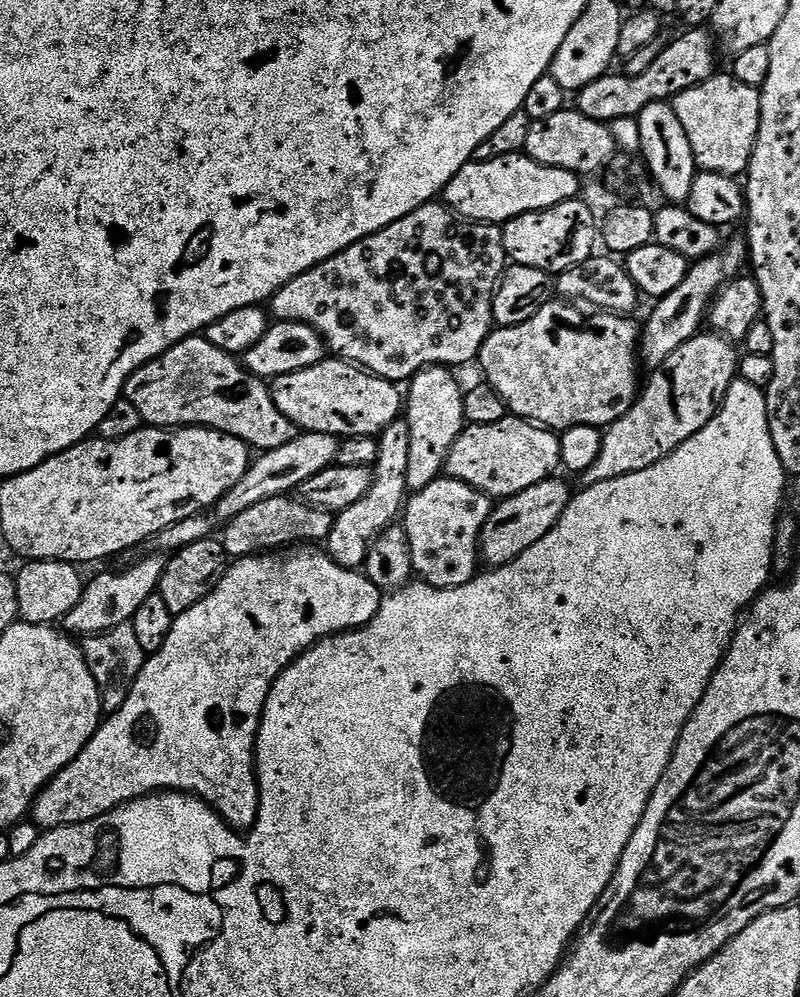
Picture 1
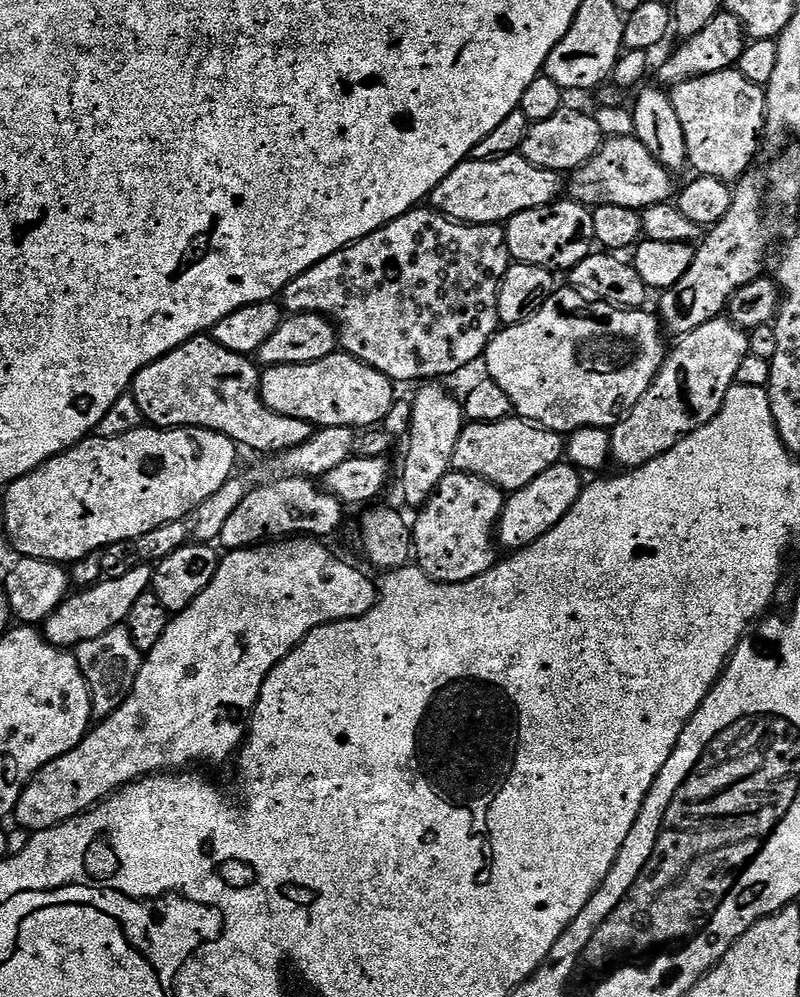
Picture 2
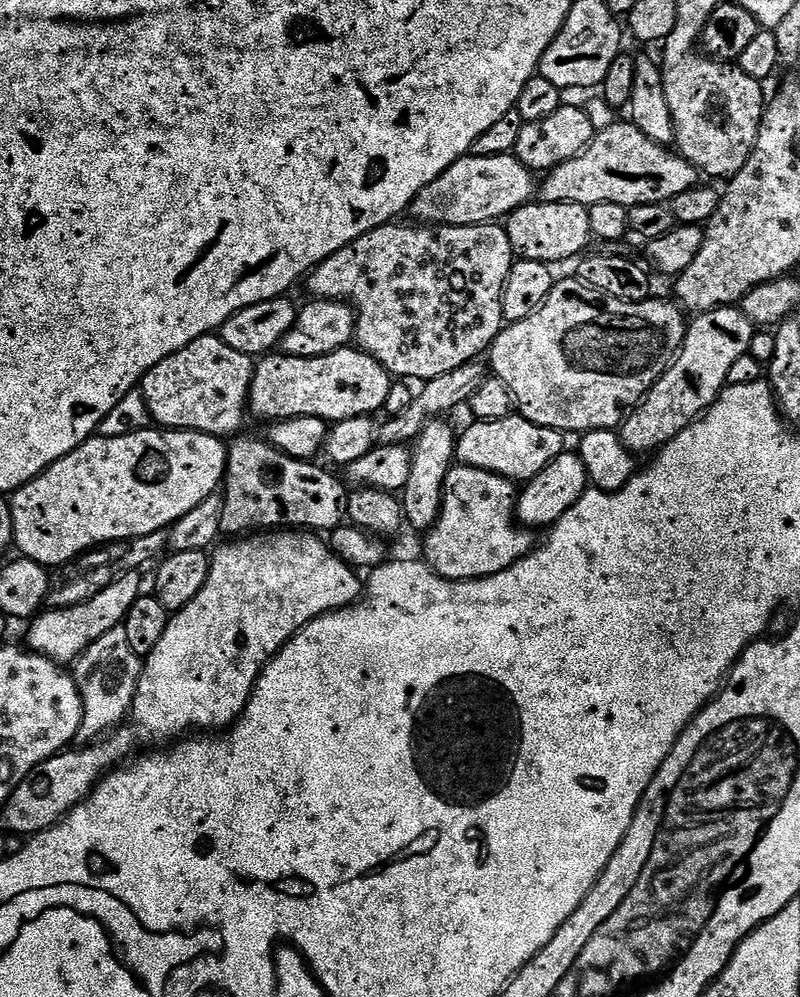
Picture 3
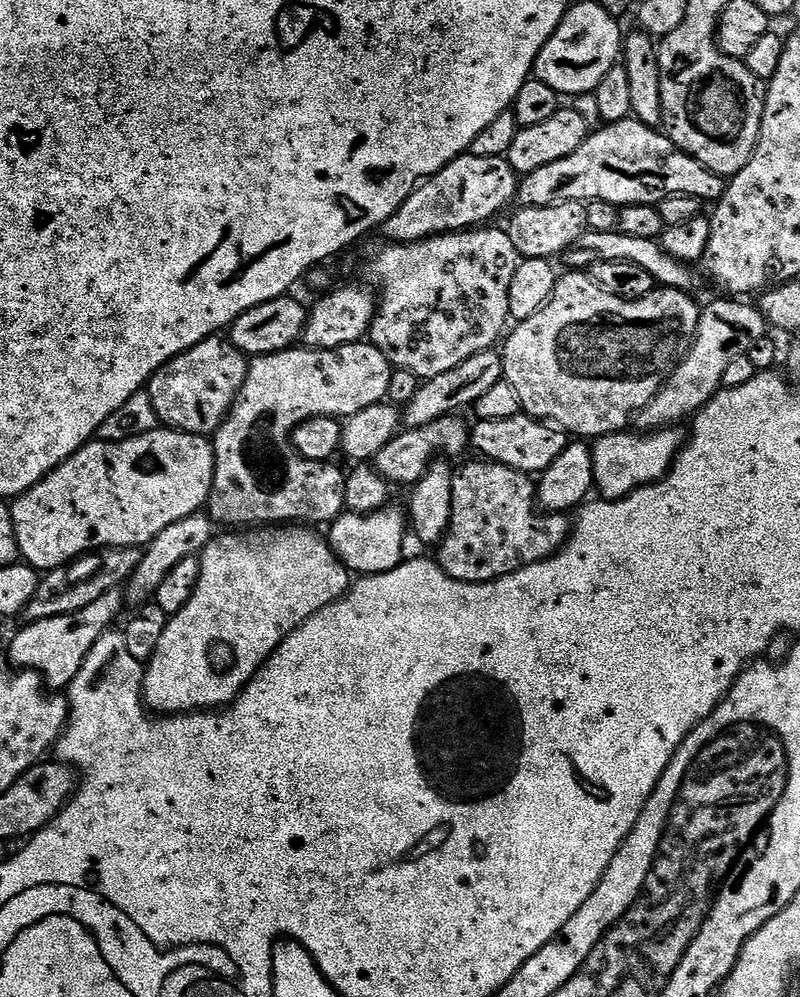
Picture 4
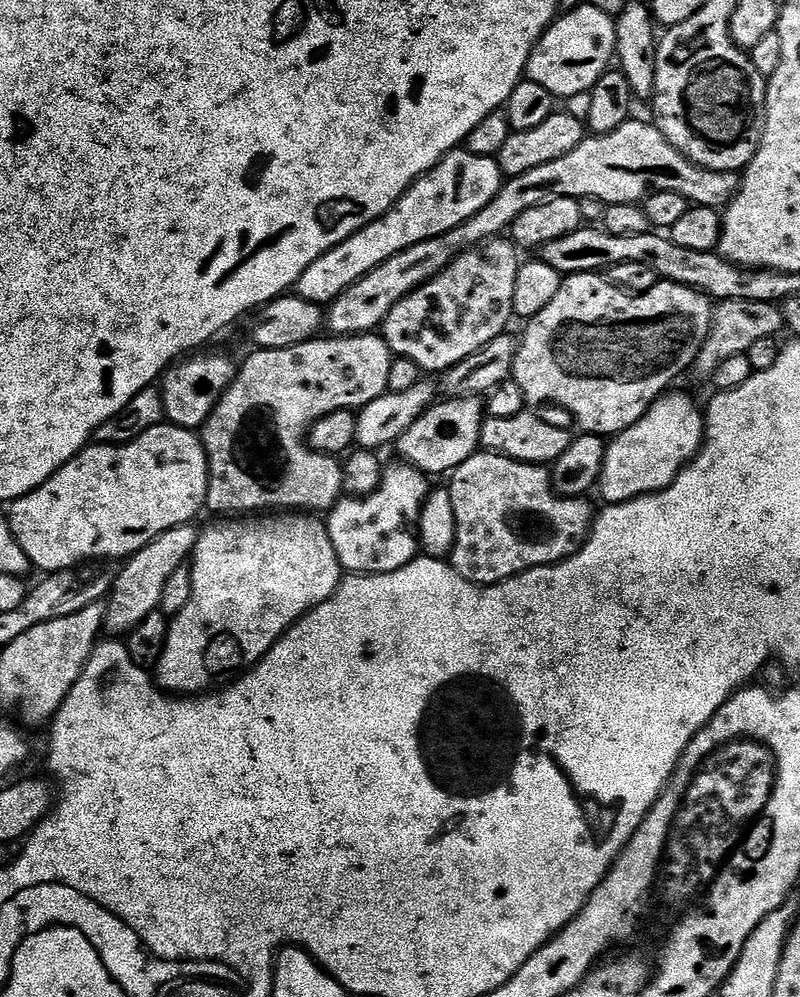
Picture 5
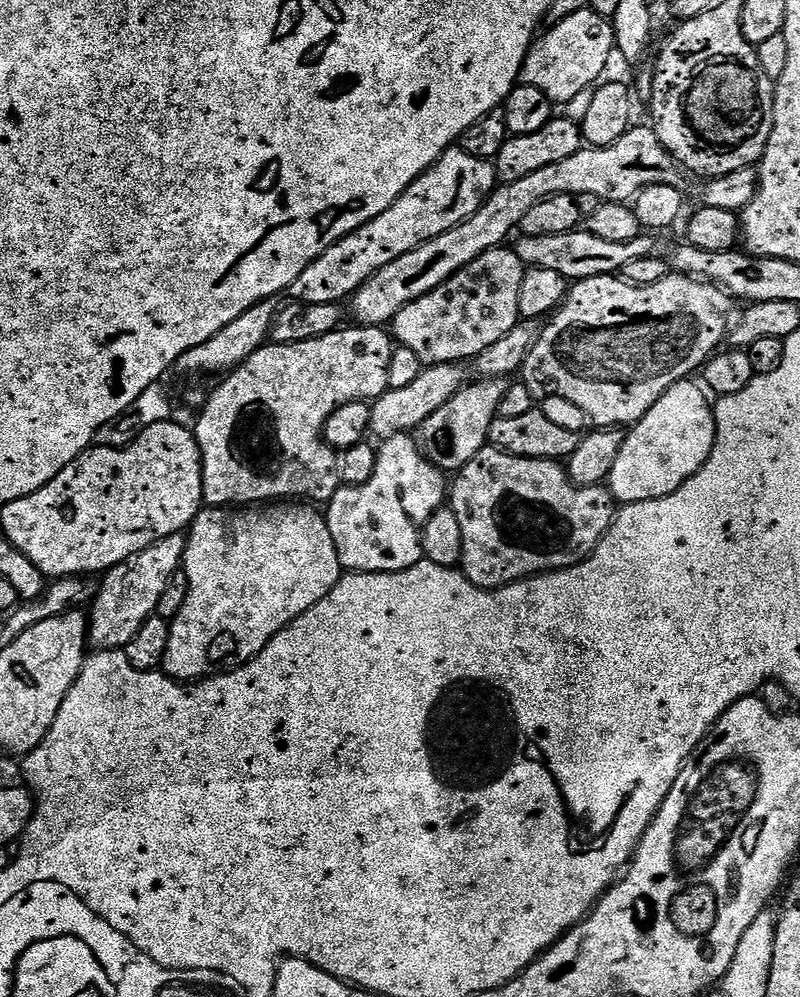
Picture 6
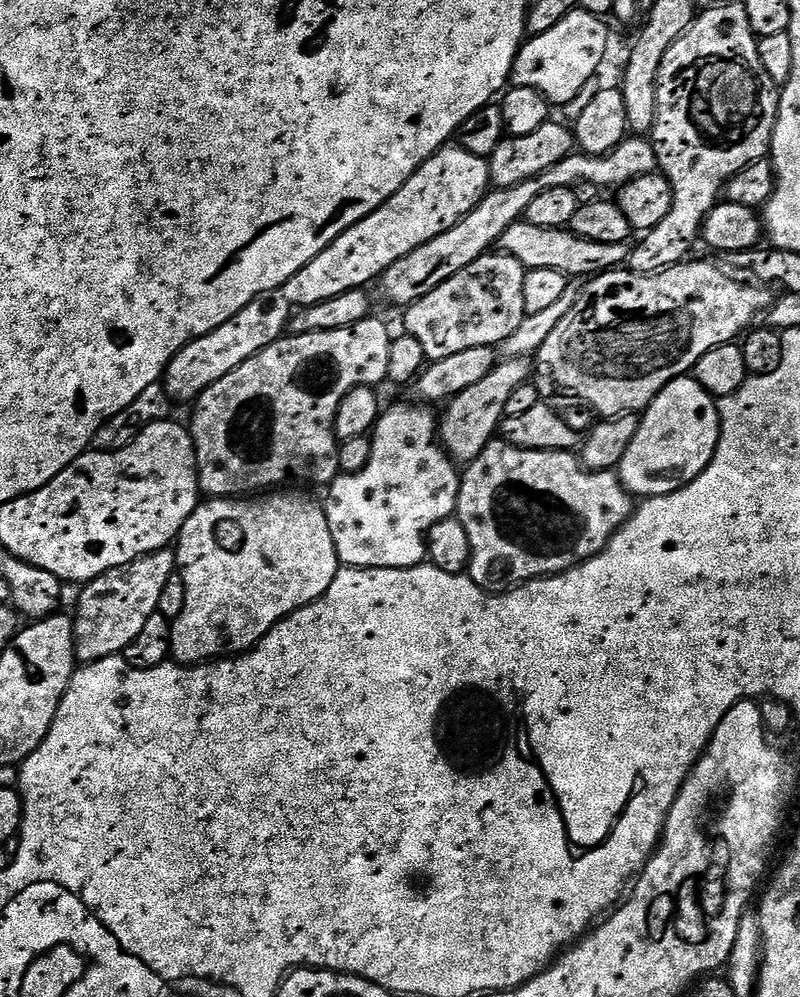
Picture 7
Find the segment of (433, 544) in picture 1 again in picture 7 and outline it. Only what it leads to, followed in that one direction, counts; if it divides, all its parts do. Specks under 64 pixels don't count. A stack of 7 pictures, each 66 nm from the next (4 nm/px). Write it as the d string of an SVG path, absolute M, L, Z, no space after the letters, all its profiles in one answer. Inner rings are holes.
M493 438L482 454L463 469L460 477L455 519L462 522L466 538L470 538L472 557L466 575L485 592L499 594L529 580L569 572L591 556L597 556L633 511L633 497L615 471L590 472L572 450L526 450Z

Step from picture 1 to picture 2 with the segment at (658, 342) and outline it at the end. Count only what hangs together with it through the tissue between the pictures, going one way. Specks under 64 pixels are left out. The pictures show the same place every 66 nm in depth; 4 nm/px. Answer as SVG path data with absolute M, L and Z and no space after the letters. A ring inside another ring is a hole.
M752 170L735 181L730 210L719 222L711 225L703 239L695 245L696 253L694 262L690 262L690 270L682 274L675 286L663 289L661 296L664 297L660 300L660 312L658 311L663 327L671 335L673 332L673 337L679 338L690 334L690 330L698 330L698 326L706 322L723 317L732 295L742 290L742 286L746 286L750 281L761 279L763 272L760 271L764 268L764 259L768 256L768 243L771 240L772 236L768 233L768 208L764 205L764 180L756 170Z

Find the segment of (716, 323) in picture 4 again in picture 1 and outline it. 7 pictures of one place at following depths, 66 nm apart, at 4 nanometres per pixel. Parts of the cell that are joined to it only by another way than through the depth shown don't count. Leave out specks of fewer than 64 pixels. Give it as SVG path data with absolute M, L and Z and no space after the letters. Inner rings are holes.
M697 334L691 336L685 344L678 344L674 354L662 362L662 366L651 373L648 385L643 385L642 391L637 395L636 401L630 406L630 410L620 420L614 421L603 429L600 438L598 458L594 458L591 468L579 473L578 480L584 488L594 486L600 480L610 478L622 478L626 474L634 474L638 470L646 470L646 466L654 466L662 458L666 458L686 438L694 438L710 418L716 416L716 411L724 402L724 396L732 381L738 376L738 352L735 352L733 341L719 335L704 336Z

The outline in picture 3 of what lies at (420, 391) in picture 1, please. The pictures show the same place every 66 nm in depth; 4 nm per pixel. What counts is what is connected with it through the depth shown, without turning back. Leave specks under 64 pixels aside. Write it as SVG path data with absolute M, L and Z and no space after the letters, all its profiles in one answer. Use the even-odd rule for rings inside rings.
M447 419L431 420L424 427L422 434L414 442L412 453L412 466L410 478L406 478L406 486L402 493L404 506L404 518L407 527L413 528L419 534L427 533L429 528L436 525L436 519L440 517L442 500L444 498L444 483L449 470L454 467L456 460L457 429L448 425Z

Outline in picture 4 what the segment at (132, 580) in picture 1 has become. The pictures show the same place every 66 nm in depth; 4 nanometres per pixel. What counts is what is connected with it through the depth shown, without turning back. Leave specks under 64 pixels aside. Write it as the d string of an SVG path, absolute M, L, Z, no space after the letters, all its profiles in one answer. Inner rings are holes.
M120 588L106 590L102 598L90 602L90 606L82 606L82 610L74 610L62 614L58 618L42 618L25 623L24 629L12 640L8 648L8 656L20 670L37 672L45 685L52 690L64 690L74 682L78 670L82 670L82 662L90 654L95 644L99 644L105 632L126 608L126 596Z

